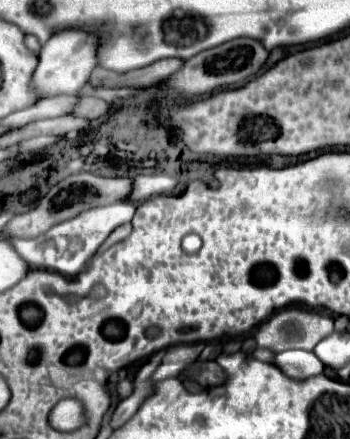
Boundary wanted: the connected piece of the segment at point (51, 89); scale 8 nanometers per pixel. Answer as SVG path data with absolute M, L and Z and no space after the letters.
M64 30L56 32L44 46L39 44L33 35L26 35L26 46L38 54L38 66L32 74L30 88L34 90L36 98L44 96L60 96L60 94L76 94L80 92L86 82L90 72L96 68L96 36L88 32L78 32L78 30Z

